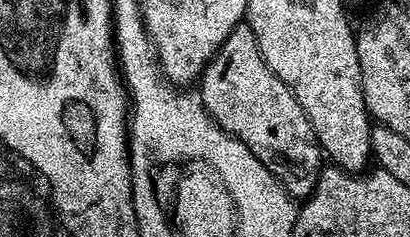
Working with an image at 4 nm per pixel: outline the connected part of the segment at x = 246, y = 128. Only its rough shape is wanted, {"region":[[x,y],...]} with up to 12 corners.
{"region":[[238,23],[200,75],[208,115],[296,200],[322,151]]}

